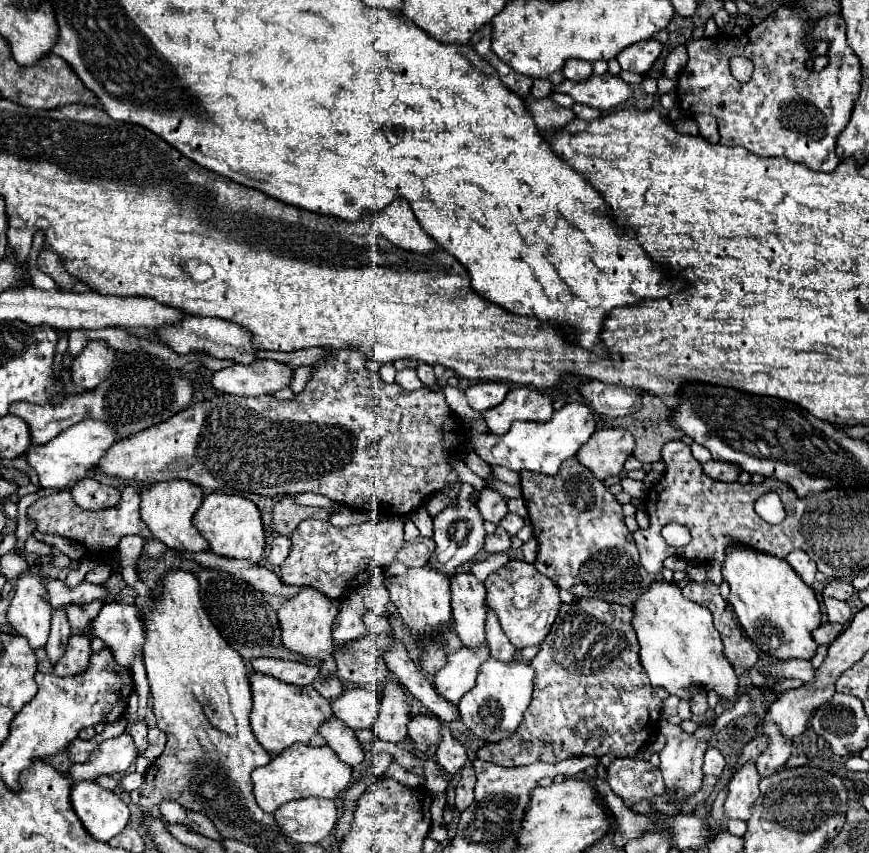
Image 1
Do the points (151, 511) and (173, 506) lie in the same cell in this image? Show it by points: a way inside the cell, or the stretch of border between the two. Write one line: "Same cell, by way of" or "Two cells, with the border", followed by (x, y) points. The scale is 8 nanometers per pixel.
Same cell, by way of (169, 517)

